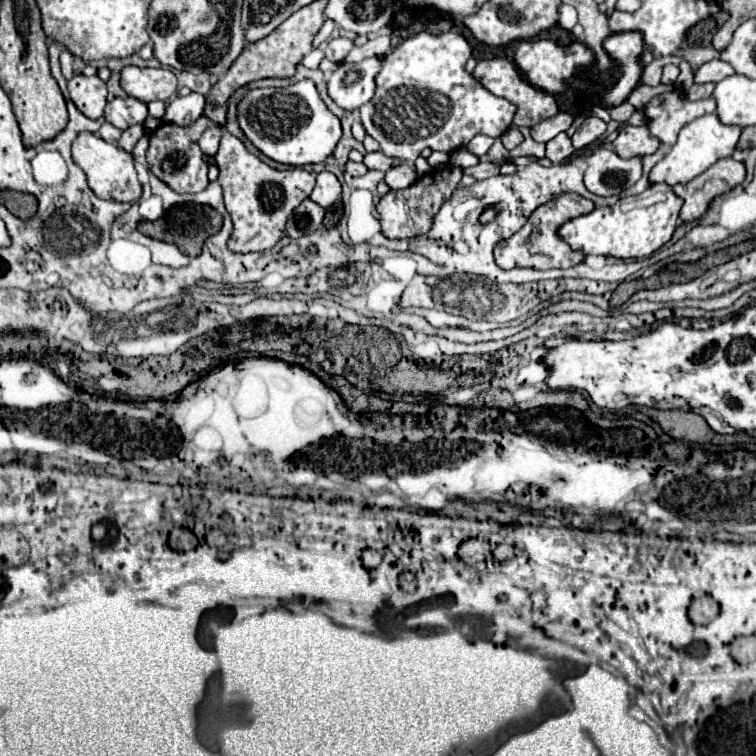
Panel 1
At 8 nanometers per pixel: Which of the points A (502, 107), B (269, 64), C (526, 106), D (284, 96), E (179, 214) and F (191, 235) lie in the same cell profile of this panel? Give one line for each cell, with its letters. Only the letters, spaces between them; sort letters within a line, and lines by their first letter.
A
B
C
D
E F

